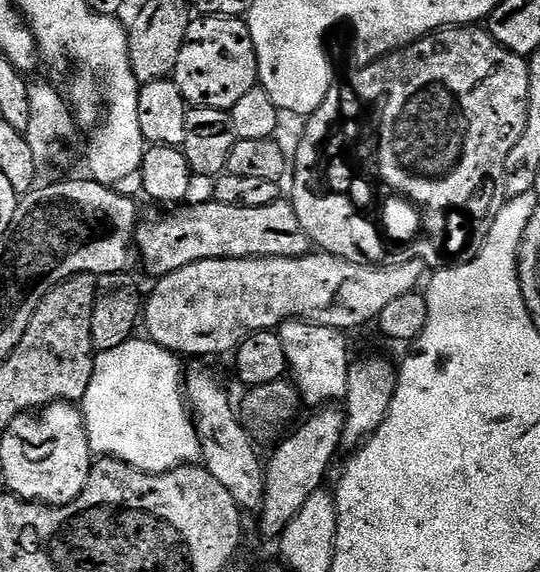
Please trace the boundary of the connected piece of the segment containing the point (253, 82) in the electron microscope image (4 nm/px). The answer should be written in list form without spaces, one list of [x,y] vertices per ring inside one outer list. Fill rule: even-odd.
[[[203,16],[192,19],[173,73],[175,85],[191,108],[216,108],[222,112],[259,84],[259,67],[246,19]]]

